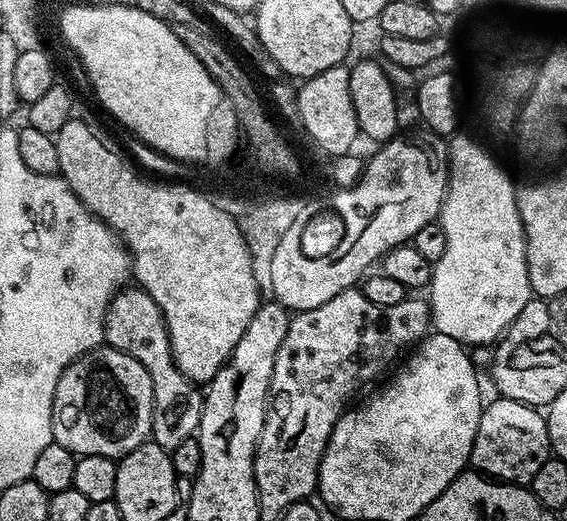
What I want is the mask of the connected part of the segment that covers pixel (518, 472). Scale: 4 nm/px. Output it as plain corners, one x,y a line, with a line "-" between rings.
494,398
483,407
469,461
479,473
499,482
526,486
551,456
550,431
546,429
546,416
539,409
501,398

